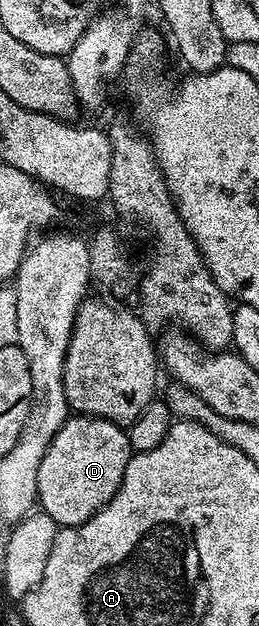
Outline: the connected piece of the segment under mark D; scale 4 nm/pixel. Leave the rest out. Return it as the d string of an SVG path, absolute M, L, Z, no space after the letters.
M73 414L54 433L50 447L46 449L46 457L42 457L42 465L38 465L38 500L42 510L56 522L57 528L77 527L94 513L98 513L118 493L118 485L122 485L122 473L126 473L126 465L133 457L133 449L128 440L127 430L121 424L111 423L105 419L96 419L92 415Z

